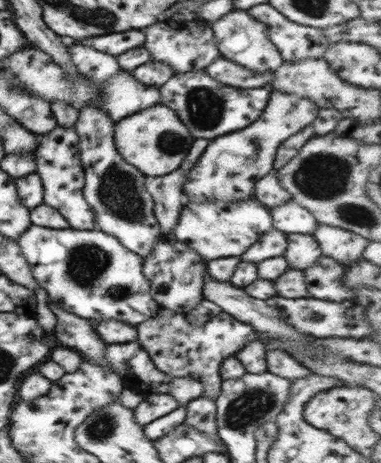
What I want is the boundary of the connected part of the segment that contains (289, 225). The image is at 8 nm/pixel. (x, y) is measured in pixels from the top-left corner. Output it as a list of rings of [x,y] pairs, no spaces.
[[[290,199],[286,204],[270,210],[273,227],[288,233],[313,235],[317,222],[308,209],[302,208],[296,201]]]

